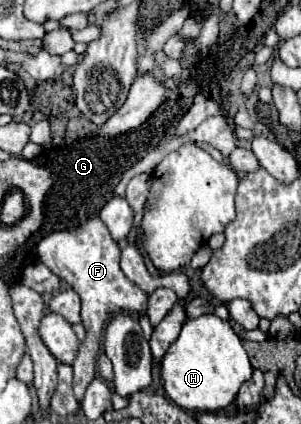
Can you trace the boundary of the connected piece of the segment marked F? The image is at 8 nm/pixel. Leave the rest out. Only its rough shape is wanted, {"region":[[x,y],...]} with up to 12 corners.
{"region":[[99,216],[39,242],[41,262],[81,298],[77,400],[95,376],[111,314],[145,314]]}

